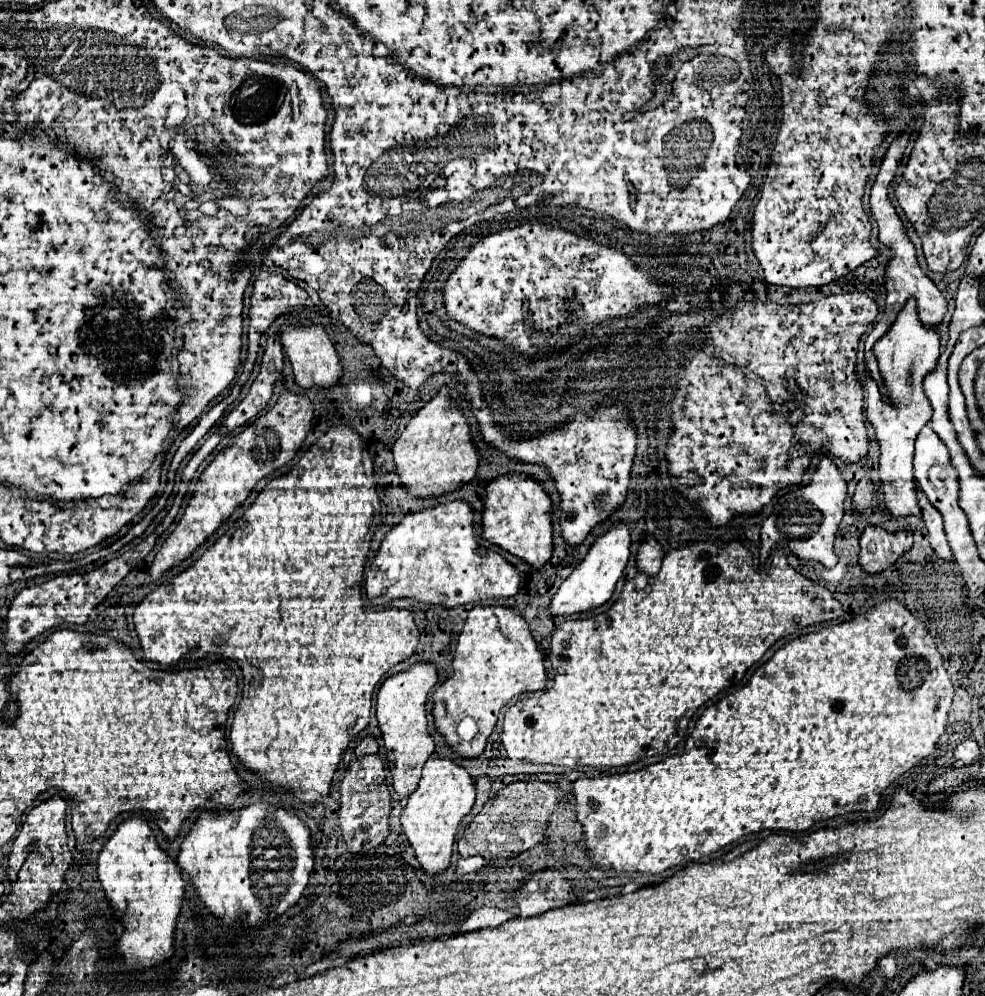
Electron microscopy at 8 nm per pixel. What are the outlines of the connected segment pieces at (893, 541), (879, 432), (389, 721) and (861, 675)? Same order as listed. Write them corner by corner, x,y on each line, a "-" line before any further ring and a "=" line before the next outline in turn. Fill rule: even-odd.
869,525
861,533
859,565
867,573
881,573
891,563
895,563
905,551
909,551
911,545
913,545
911,529
899,529
895,533
889,533
885,529
879,529
877,525
=
915,297
905,303
905,307
899,311
895,323
891,329
873,345
873,355
879,365
881,381
885,387
883,397
879,385
871,377
869,369
863,371
865,375
865,389
867,389
867,421
873,425
881,457
879,457
879,477
883,483
885,493
885,507
895,517
903,517
909,513
921,513
915,497
915,479
913,479
913,443
919,431
927,425
931,419
931,403
927,401
921,383
931,369
935,369
939,359
939,343
941,337
937,329
927,329
919,321
917,301
=
419,661
411,665
409,669
393,677
387,677
377,693
377,721
379,721
379,729
383,733
383,741
387,749
393,789
399,797
415,791
415,785
421,779
423,763
435,751
435,743
433,743
433,737
429,735
427,715
425,715
427,695
435,683
437,683
437,663
=
887,599
865,613
855,615
849,621
827,625
819,631
801,635
793,641
787,641
775,655
763,663
751,677
747,685
737,689
735,693
719,699
709,705
703,715
697,719
693,733
689,735
685,749
679,755
667,757
661,763
647,765
639,771
615,773
603,777
587,777
581,775
573,783
573,795
577,801
577,819
583,823
583,833
587,839
587,851
595,859
595,863
607,871
607,875
615,875
617,871
643,871
643,873
663,873
669,867
699,861
709,857
711,853
723,849
739,841
743,835
757,833
763,829
783,829
783,831
807,831
817,820
851,813
851,811
873,811
877,809
881,793
907,769
917,765
923,757
931,755
937,739
945,733
947,711
953,699
953,683
949,673
945,671
943,657
935,647
933,637
925,623
911,613
897,599

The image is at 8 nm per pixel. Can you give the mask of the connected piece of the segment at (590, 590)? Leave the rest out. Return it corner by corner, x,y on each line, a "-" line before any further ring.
619,521
615,523
609,531
605,531
603,535
599,535
589,553
585,555
585,559
573,569
573,573
561,583
559,591
555,593
549,611
551,615
573,615
573,613
583,613
589,611
593,607
603,605
605,601
611,599
615,585
629,561
629,545
631,545
631,533
627,523

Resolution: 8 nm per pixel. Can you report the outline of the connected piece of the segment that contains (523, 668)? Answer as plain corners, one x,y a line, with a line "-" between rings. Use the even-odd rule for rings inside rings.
475,605
459,635
453,675
433,693
435,727
461,757
483,753
501,707
521,693
545,689
547,675
539,651
523,615
505,605

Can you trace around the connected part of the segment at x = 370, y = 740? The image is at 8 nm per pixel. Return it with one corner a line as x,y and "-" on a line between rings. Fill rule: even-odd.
365,735
365,737
357,743
355,753
357,753
357,757
363,757
363,755
367,755
367,753
375,753
377,747
379,747
379,745
377,745
375,737
373,737
373,735

